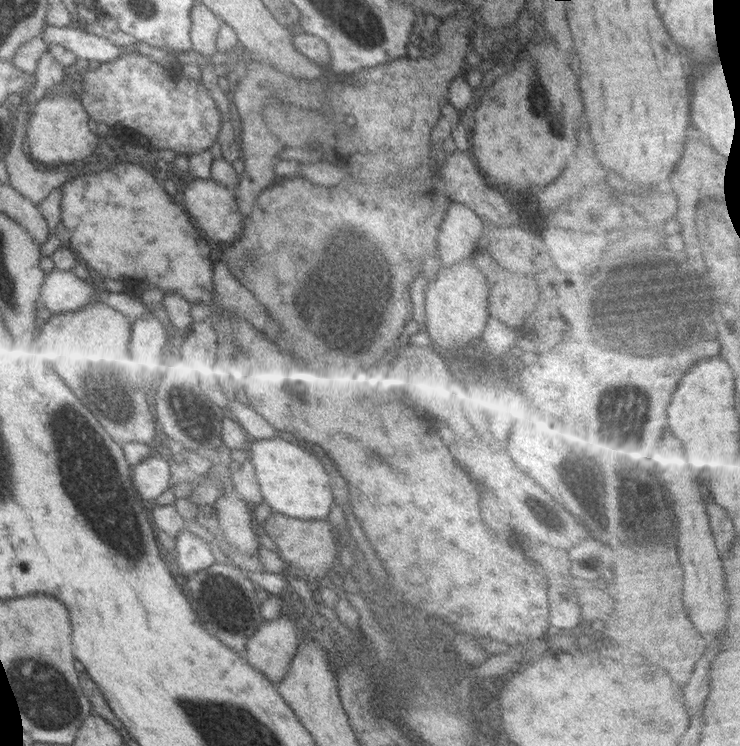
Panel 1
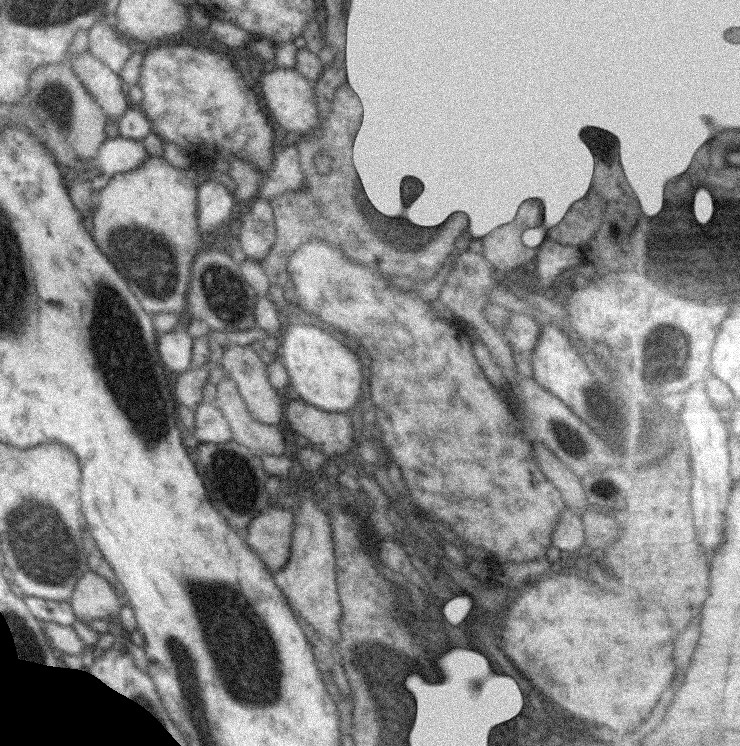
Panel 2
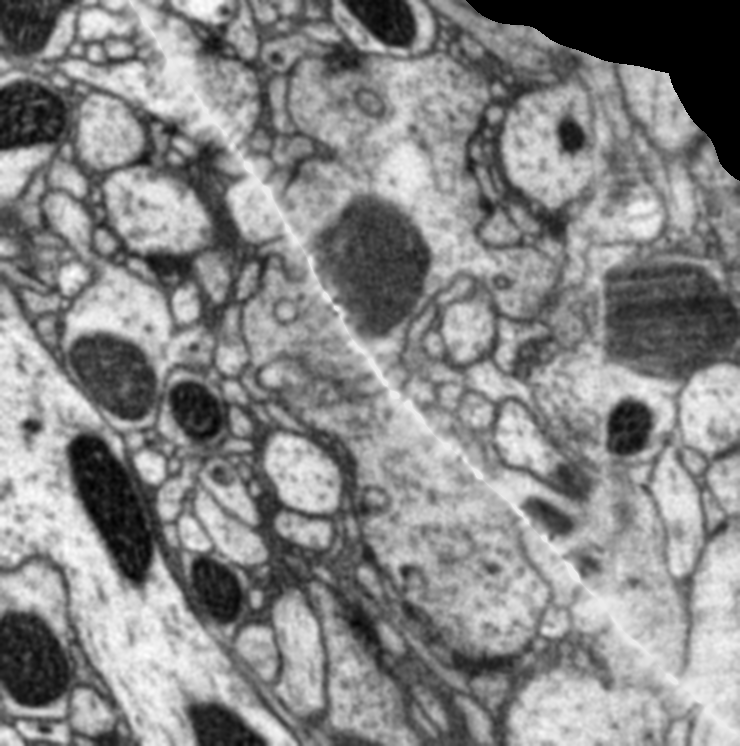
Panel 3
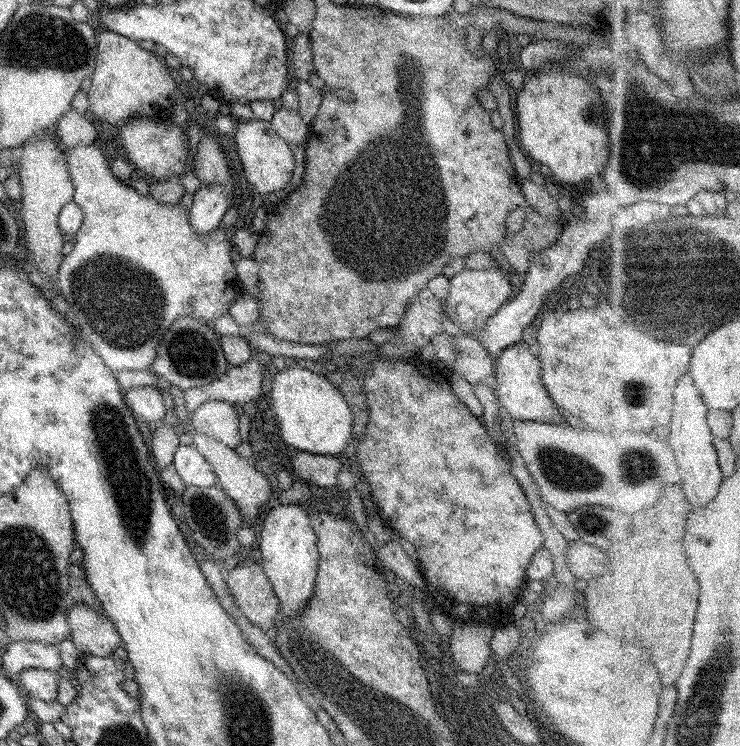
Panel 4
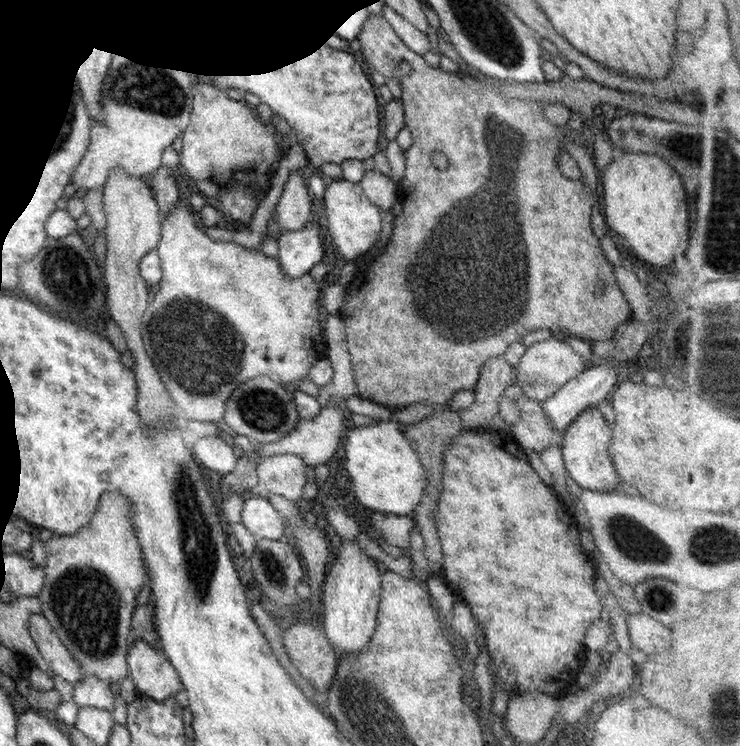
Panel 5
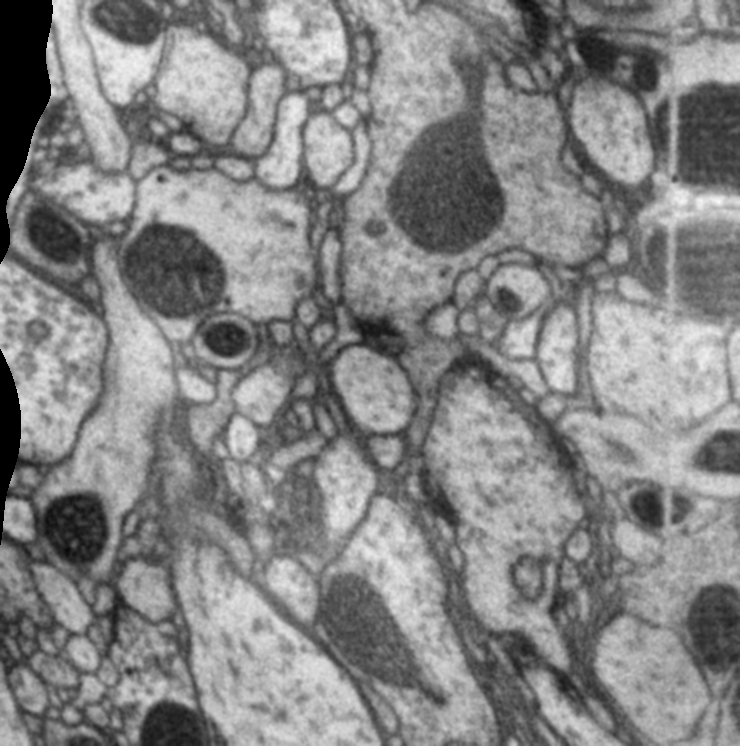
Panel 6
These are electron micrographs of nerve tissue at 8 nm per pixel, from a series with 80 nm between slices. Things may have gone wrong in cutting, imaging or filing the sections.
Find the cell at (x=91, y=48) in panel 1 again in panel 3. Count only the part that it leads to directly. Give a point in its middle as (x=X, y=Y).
(x=94, y=24)

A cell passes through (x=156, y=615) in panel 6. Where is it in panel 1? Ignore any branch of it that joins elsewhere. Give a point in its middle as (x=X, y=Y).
(x=95, y=741)

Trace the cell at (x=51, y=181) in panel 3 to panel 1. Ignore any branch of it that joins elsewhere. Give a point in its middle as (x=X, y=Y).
(x=23, y=178)

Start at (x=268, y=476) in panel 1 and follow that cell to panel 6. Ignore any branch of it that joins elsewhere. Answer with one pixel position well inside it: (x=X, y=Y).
(x=375, y=392)

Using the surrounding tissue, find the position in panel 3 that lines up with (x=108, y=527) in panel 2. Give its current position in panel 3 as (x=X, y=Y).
(x=97, y=647)

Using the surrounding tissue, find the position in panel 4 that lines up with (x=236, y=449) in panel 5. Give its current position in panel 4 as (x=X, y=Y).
(x=164, y=396)

